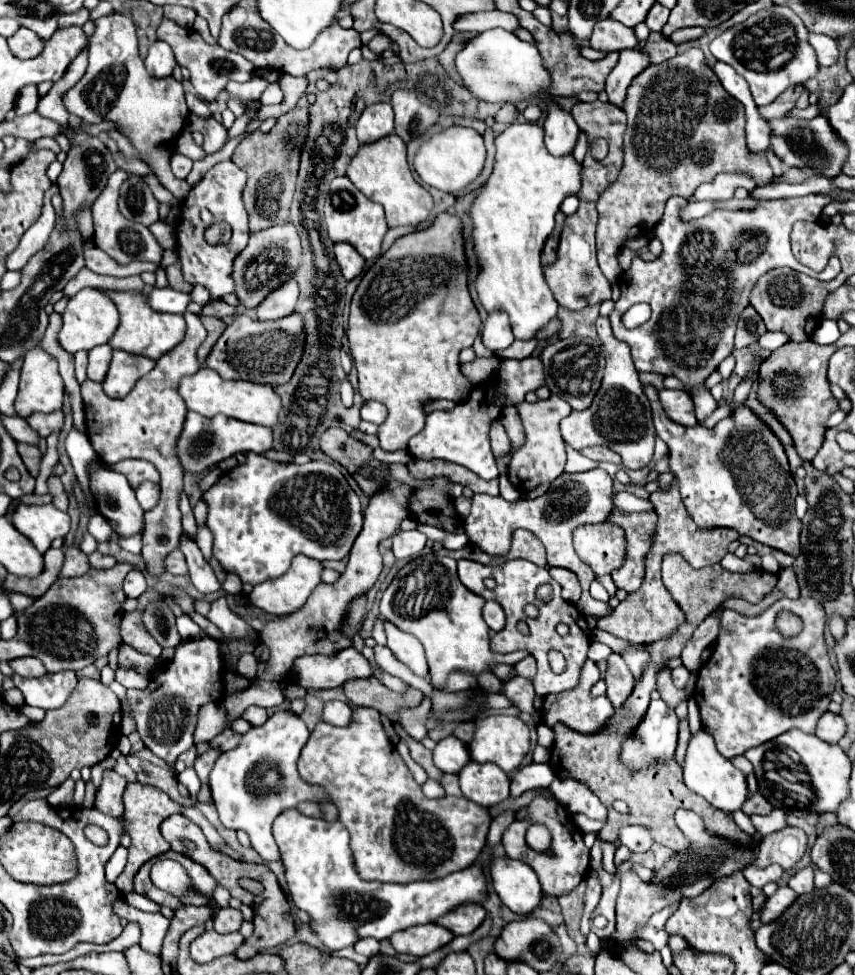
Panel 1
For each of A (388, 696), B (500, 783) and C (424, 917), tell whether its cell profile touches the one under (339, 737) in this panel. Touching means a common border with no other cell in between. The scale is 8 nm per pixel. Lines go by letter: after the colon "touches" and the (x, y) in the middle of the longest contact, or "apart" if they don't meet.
A: touches (373, 708)
B: touches (474, 802)
C: touches (390, 882)

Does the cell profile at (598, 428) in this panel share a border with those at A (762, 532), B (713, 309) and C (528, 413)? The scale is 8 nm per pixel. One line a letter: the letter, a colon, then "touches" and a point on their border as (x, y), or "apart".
A: touches (650, 411)
B: touches (623, 342)
C: touches (560, 428)

